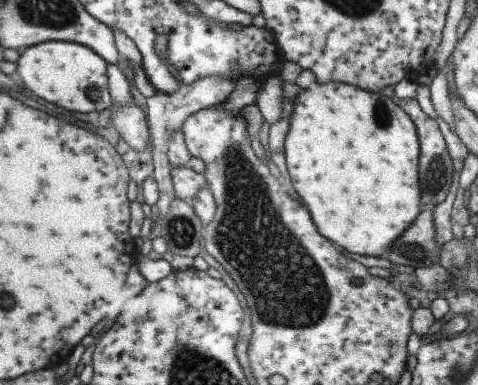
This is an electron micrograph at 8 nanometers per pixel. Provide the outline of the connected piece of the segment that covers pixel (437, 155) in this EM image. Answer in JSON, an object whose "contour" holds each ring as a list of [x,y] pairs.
{"contour":[[[405,99],[399,102],[399,106],[411,117],[415,123],[418,140],[420,143],[420,158],[419,158],[419,189],[422,192],[422,206],[433,204],[439,205],[443,200],[446,200],[450,186],[454,178],[454,165],[450,158],[446,141],[443,134],[440,132],[437,121],[431,118],[428,114],[419,107],[417,99]]]}

